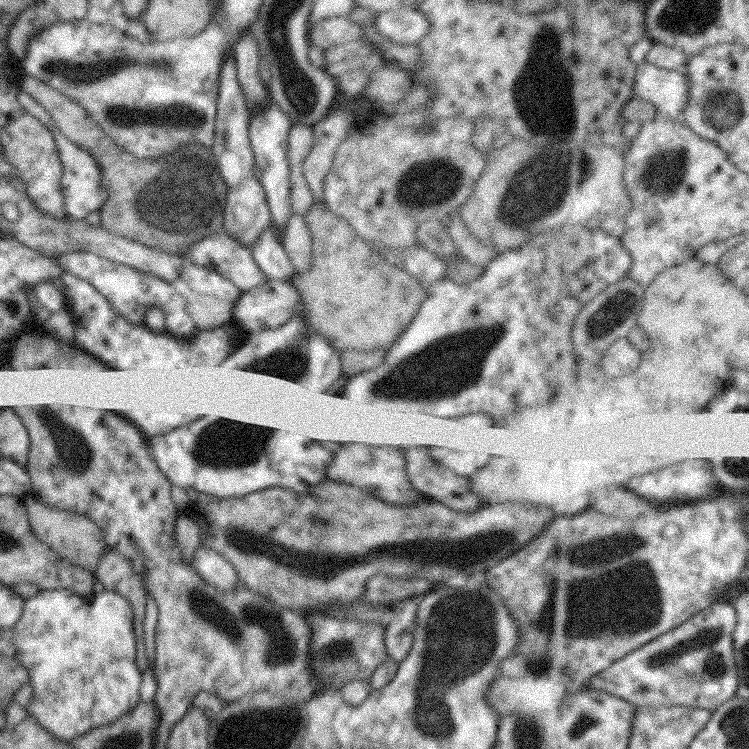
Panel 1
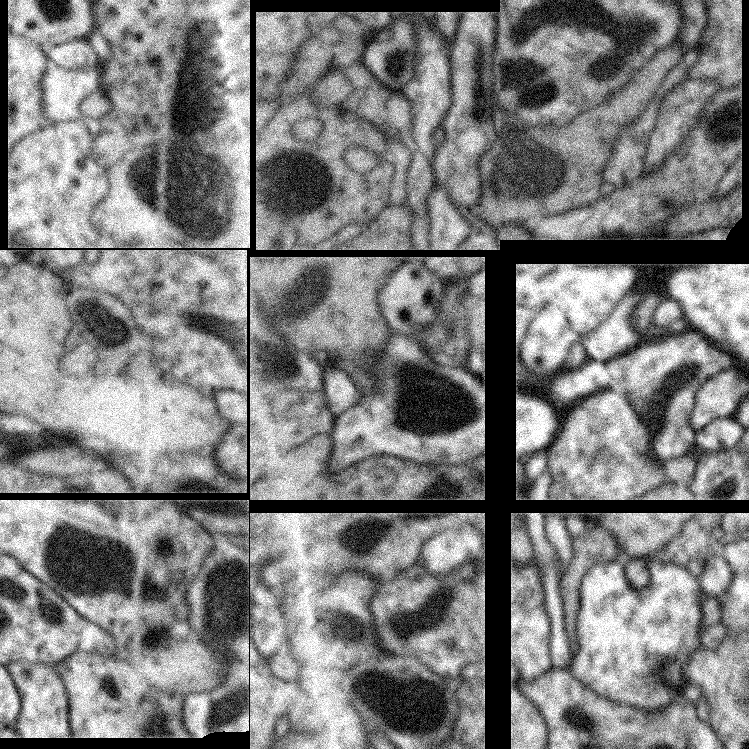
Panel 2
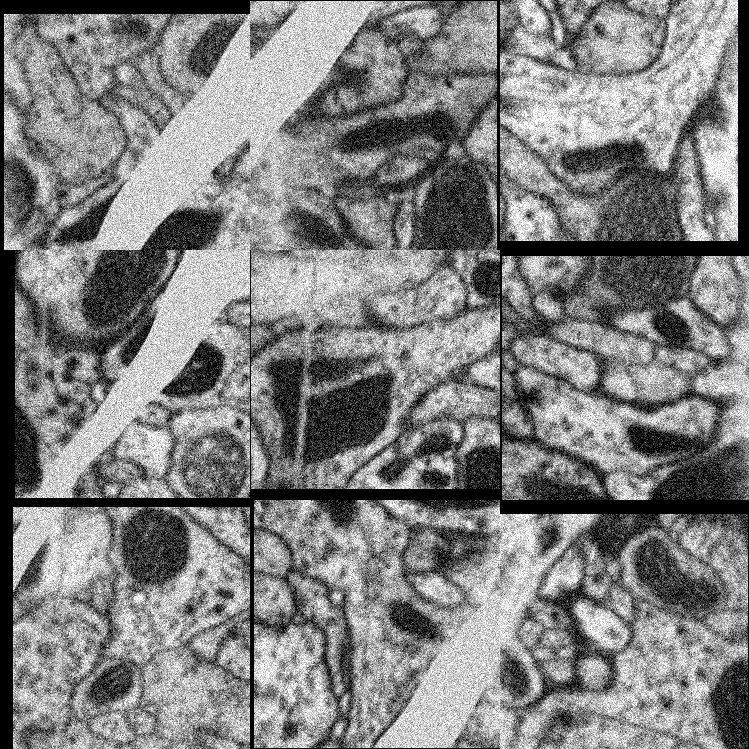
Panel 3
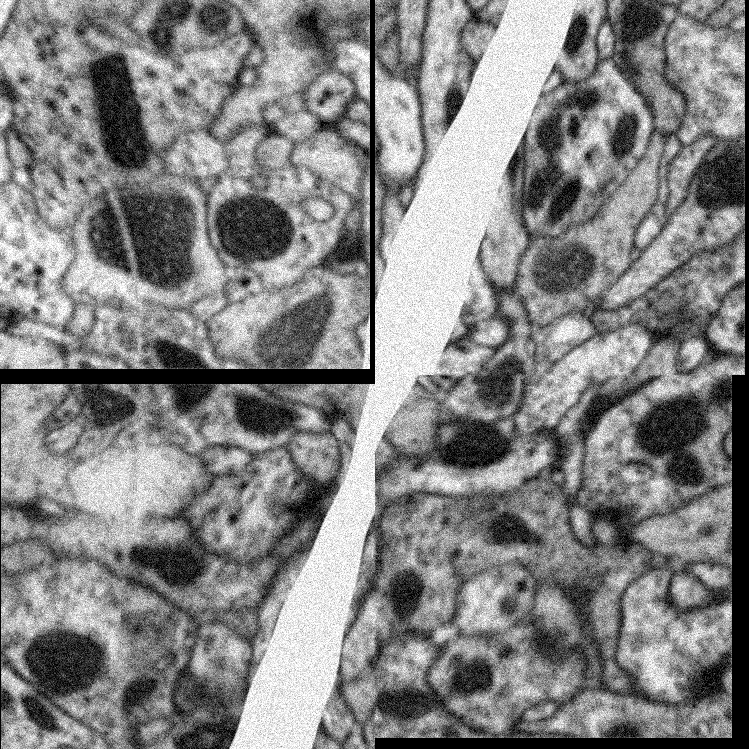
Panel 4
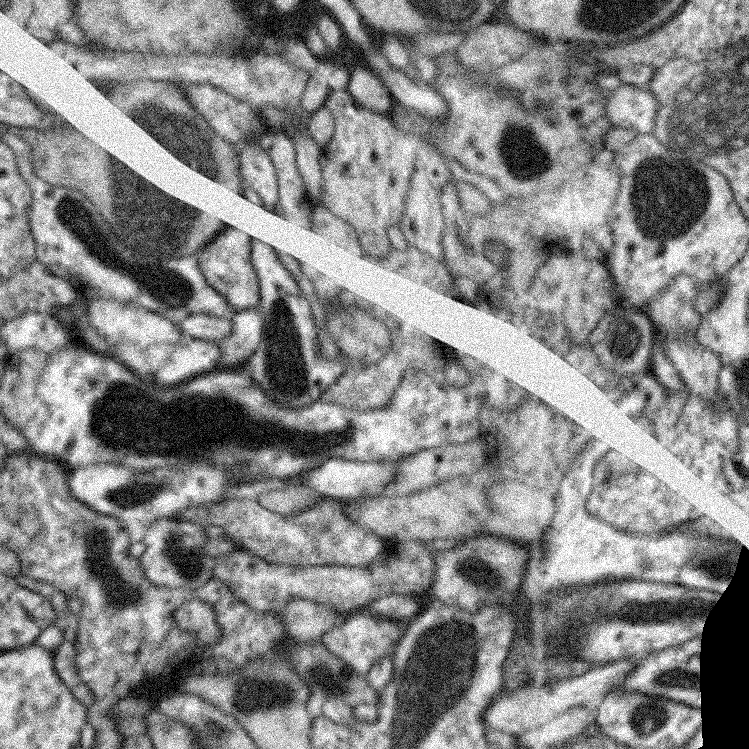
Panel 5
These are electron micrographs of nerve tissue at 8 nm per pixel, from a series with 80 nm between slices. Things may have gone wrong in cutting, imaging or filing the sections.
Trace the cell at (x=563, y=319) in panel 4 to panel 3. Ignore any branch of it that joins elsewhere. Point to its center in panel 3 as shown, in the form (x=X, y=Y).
(x=690, y=361)

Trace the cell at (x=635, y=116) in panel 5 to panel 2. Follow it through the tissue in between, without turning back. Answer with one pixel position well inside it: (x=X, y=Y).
(x=62, y=90)

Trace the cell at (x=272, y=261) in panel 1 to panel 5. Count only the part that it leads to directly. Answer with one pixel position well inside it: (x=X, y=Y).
(x=236, y=348)

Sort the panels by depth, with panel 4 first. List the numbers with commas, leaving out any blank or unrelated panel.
4, 2, 1, 3, 5

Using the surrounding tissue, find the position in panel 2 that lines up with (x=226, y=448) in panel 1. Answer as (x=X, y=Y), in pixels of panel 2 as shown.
(x=441, y=414)

